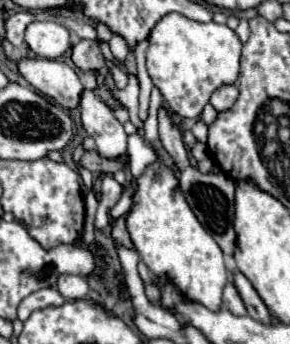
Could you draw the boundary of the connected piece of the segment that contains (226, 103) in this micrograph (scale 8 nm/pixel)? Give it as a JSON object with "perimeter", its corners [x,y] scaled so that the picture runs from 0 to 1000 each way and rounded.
{"perimeter":[[[779,247],[779,253],[752,253],[752,265],[738,265],[738,276],[724,282],[724,299],[738,305],[745,323],[779,323],[807,305],[814,288],[821,288],[821,253]]]}

